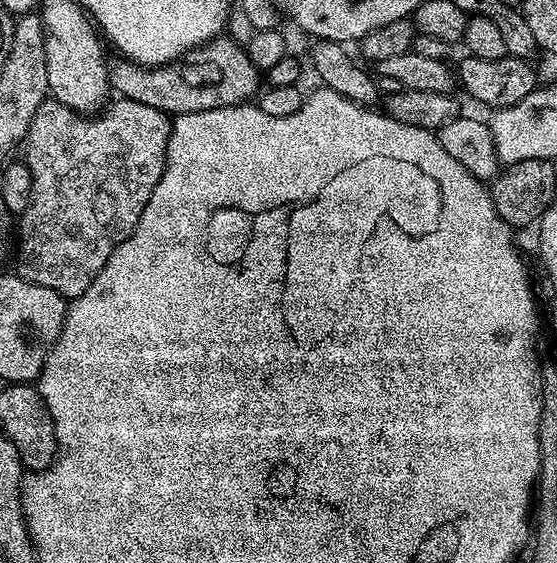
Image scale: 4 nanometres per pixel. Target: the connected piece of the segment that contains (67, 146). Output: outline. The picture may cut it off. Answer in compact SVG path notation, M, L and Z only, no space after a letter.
M51 98L45 100L42 106L38 106L38 114L34 114L26 137L26 145L28 144L26 163L34 178L34 186L30 206L26 206L24 213L18 217L18 232L20 228L19 275L38 286L50 286L50 290L54 290L59 296L65 298L75 298L83 294L86 286L90 286L90 282L94 282L94 278L98 278L98 274L102 270L102 266L106 266L110 254L114 254L116 247L122 242L126 242L126 238L131 236L138 226L138 218L142 218L142 210L146 210L146 202L150 202L150 194L154 194L154 186L158 186L158 178L162 178L164 173L164 158L168 151L168 140L171 138L171 134L172 120L169 113L133 100L113 99L103 111L96 115L75 112L67 108L65 104L60 104L59 101Z

